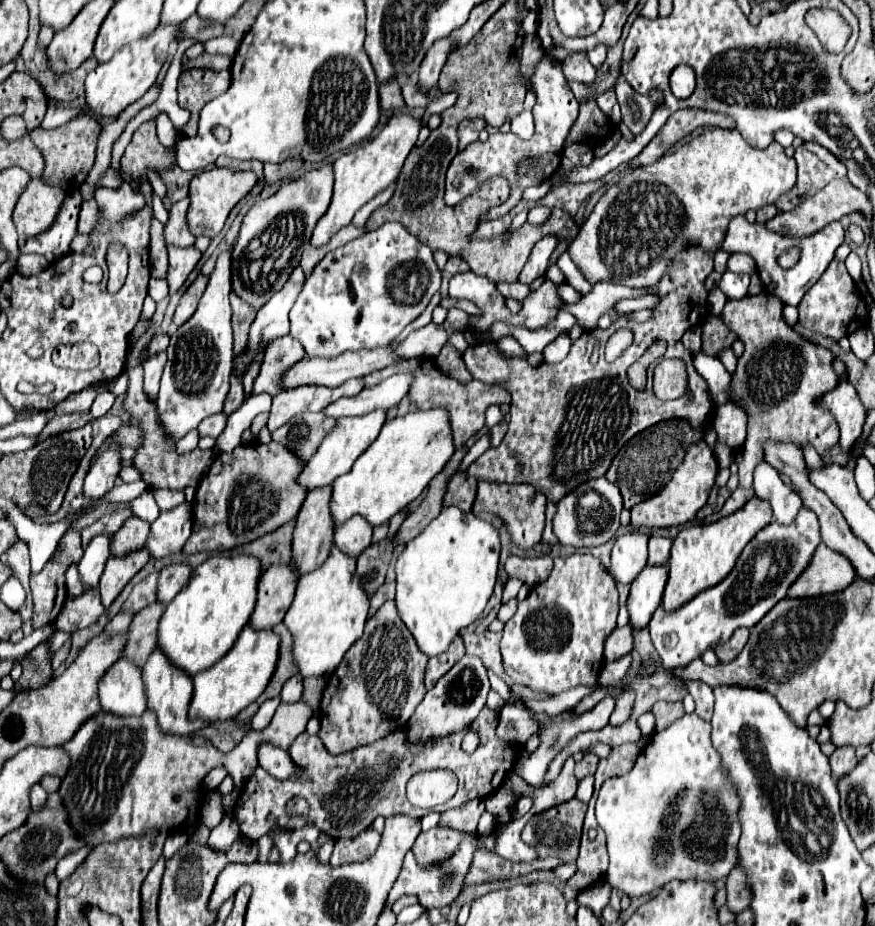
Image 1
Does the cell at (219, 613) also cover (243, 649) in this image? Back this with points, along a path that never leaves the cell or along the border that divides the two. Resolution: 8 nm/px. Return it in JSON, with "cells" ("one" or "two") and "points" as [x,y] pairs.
{"cells":"two","points":[[192,677],[200,672],[204,672],[208,668],[212,668],[218,660],[221,660],[230,651],[240,632],[247,625]]}

